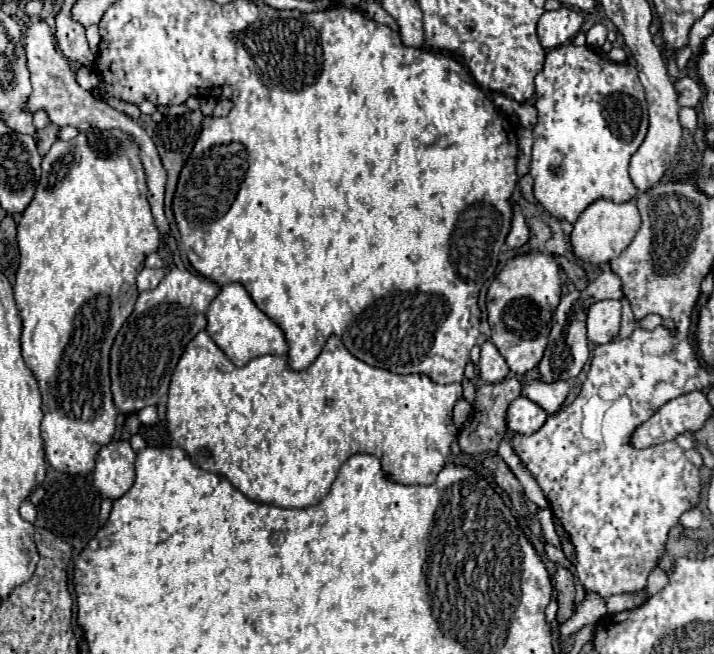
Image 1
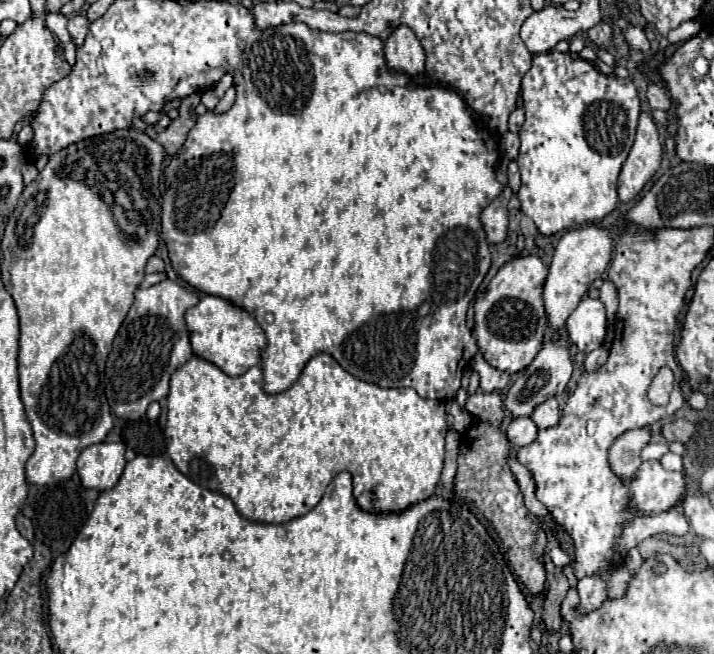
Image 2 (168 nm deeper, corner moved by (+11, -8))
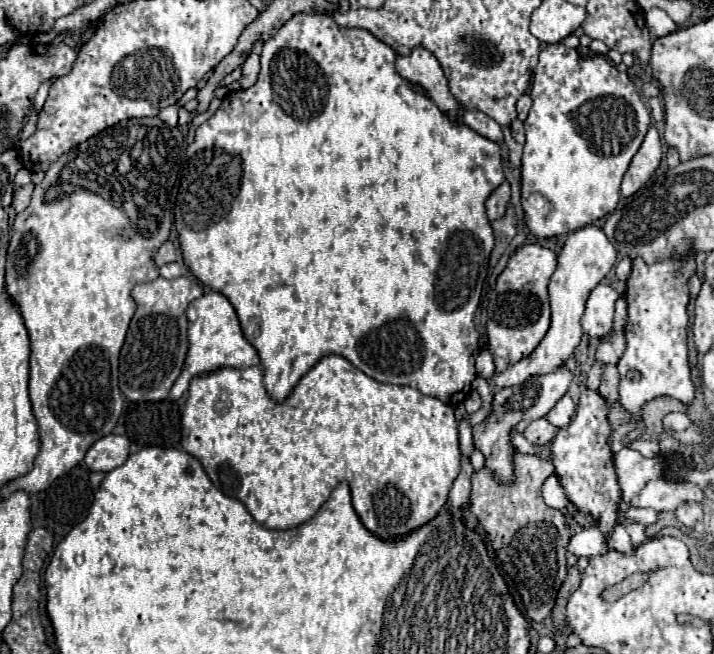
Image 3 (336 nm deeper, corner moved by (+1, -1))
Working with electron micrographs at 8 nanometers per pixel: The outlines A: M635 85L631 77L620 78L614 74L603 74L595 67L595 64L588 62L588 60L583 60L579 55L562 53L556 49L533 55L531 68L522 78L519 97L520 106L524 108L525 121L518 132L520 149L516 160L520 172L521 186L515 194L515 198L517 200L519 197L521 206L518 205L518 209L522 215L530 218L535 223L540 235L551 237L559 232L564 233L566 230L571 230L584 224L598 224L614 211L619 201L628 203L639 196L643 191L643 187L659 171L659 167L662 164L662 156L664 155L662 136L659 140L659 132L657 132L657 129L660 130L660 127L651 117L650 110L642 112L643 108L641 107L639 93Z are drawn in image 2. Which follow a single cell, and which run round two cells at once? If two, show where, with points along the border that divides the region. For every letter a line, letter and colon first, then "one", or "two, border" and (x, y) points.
A: two, border (642, 112), (637, 121), (632, 146), (618, 173), (616, 183), (618, 201)

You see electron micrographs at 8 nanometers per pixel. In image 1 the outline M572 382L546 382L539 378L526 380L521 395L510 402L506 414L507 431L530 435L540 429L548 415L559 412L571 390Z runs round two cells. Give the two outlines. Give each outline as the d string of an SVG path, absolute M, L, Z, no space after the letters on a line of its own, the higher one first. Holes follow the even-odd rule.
M539 377L524 381L521 385L521 395L526 396L528 400L532 400L551 415L559 412L572 385L572 382L566 380L546 382Z
M520 395L510 402L506 414L507 431L530 435L540 429L548 418L548 413L538 404Z

